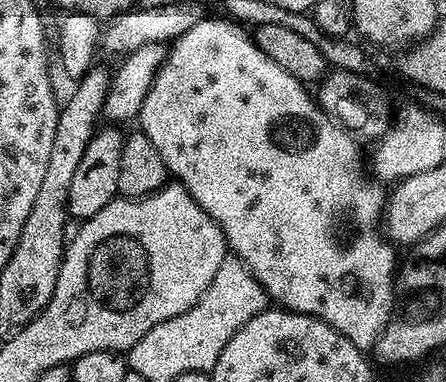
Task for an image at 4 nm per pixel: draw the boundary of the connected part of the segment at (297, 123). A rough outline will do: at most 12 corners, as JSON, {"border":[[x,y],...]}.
{"border":[[228,18],[138,117],[269,301],[372,350],[386,188]]}

